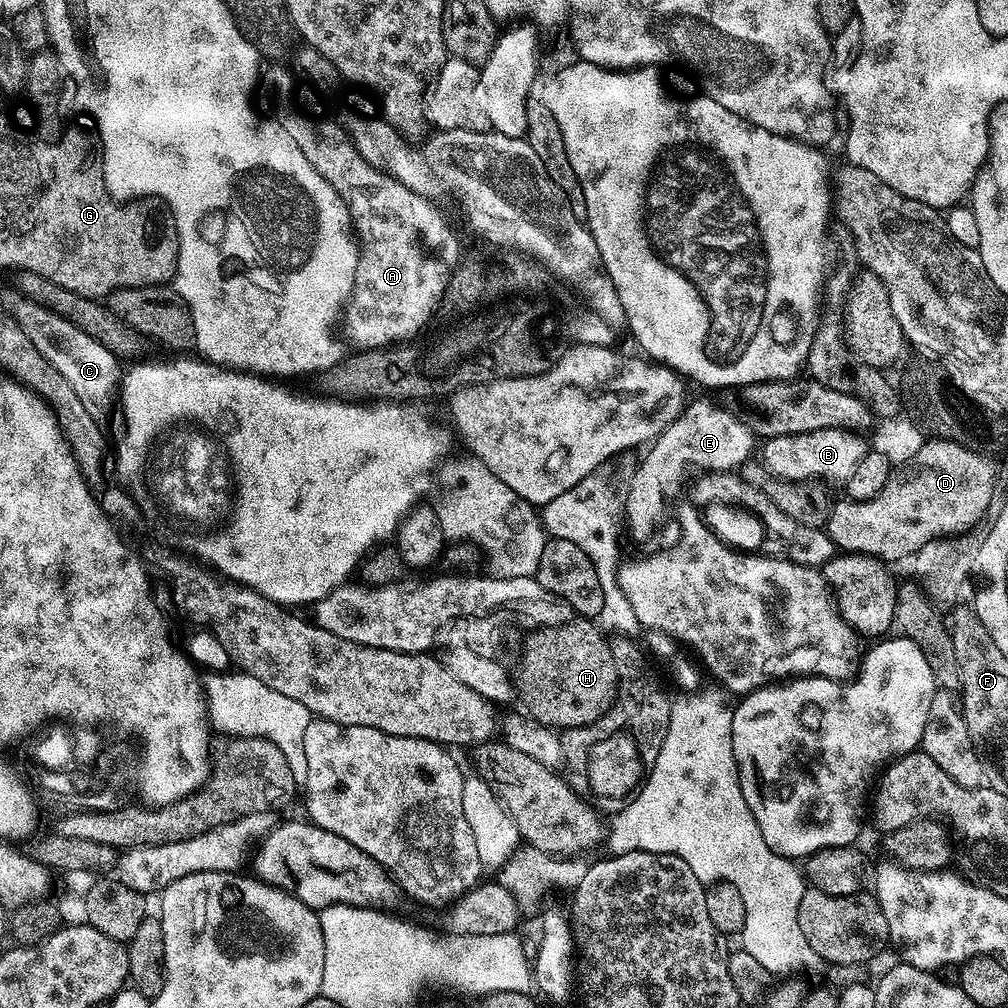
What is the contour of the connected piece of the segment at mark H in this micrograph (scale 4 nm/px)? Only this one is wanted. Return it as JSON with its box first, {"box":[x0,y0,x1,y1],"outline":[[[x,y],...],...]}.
{"box":[518,619,622,730],"outline":[[[577,619],[576,625],[568,628],[568,631],[560,632],[560,640],[551,640],[551,644],[541,647],[540,652],[532,653],[529,657],[528,668],[520,679],[518,688],[524,691],[524,700],[528,703],[527,714],[537,724],[555,730],[567,730],[581,728],[592,724],[597,718],[609,712],[616,702],[618,695],[618,683],[622,676],[616,673],[618,668],[618,656],[607,644],[605,633],[591,619]]]}

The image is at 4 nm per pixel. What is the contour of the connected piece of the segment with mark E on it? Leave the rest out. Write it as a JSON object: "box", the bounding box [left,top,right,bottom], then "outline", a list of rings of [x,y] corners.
{"box":[624,399,757,540],"outline":[[[689,399],[680,417],[662,435],[651,441],[648,453],[639,457],[633,474],[627,480],[624,518],[627,535],[648,540],[668,512],[668,499],[680,492],[692,468],[705,468],[708,474],[731,472],[748,460],[757,437],[743,419],[712,400]]]}

